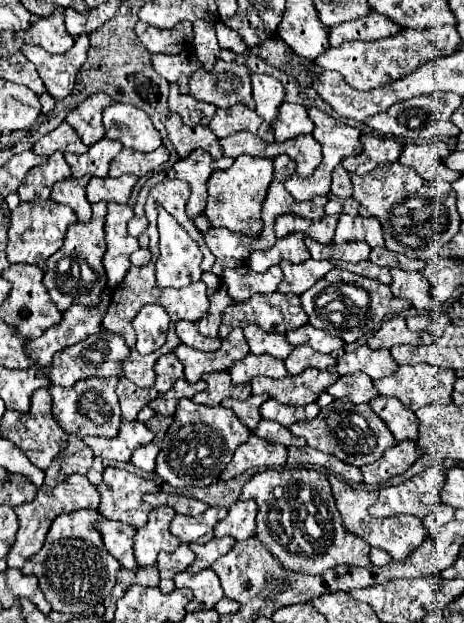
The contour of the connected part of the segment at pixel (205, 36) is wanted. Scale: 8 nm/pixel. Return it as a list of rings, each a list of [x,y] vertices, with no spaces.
[[[199,19],[199,21],[193,23],[193,33],[195,33],[193,49],[199,57],[199,61],[203,63],[203,69],[213,69],[215,61],[219,59],[219,51],[221,51],[217,37],[215,37],[213,23]]]

